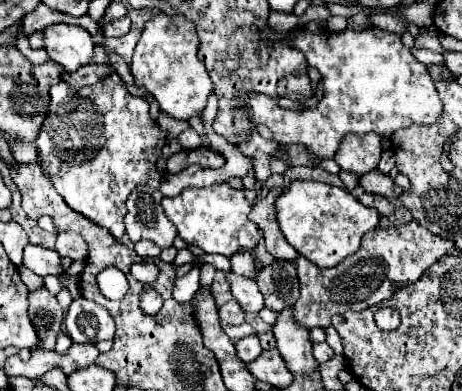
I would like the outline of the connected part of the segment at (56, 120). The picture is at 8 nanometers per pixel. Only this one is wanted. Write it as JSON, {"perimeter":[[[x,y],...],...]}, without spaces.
{"perimeter":[[[111,73],[103,81],[83,89],[71,89],[71,85],[67,85],[65,81],[53,85],[51,105],[43,121],[41,133],[37,135],[35,141],[39,163],[43,169],[51,173],[53,185],[63,195],[65,203],[73,211],[109,229],[109,233],[115,239],[121,239],[125,233],[123,225],[123,219],[127,215],[125,201],[133,191],[133,187],[139,183],[159,187],[159,181],[165,175],[165,159],[161,155],[163,145],[165,145],[165,135],[159,129],[159,125],[151,121],[149,103],[143,97],[131,95],[127,87],[121,83],[117,73]]]}

